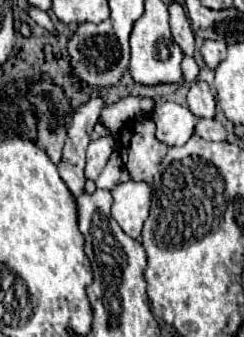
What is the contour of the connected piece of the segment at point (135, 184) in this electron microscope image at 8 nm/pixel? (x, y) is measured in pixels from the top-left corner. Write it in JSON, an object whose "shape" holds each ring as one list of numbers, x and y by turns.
{"shape":[[126,181,116,185,112,191,114,205,112,205,112,217,122,227,126,235,132,239,140,239,140,231,144,221,148,219,150,211,150,197,152,189,144,181]]}

